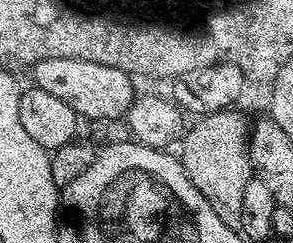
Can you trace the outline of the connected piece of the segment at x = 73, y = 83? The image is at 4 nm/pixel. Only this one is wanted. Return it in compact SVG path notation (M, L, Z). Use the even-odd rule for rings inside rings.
M49 57L49 61L36 63L33 68L34 86L45 89L45 93L65 101L69 109L87 121L101 117L123 119L137 96L132 76L109 65L97 65L95 61L77 61L69 57Z

